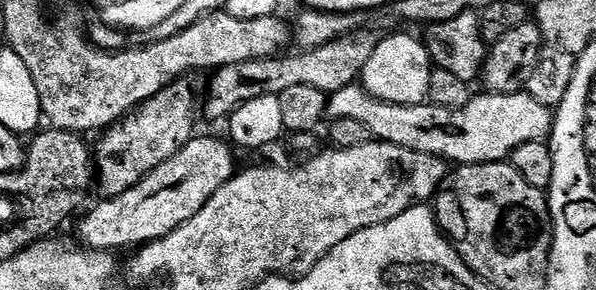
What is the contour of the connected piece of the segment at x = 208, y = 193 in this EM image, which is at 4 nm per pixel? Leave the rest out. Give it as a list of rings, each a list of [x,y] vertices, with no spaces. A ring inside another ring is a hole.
[[[201,136],[191,138],[188,144],[184,144],[184,148],[180,148],[180,152],[176,152],[176,156],[172,156],[172,160],[148,172],[148,176],[144,176],[144,180],[128,188],[128,192],[99,201],[99,206],[92,207],[78,222],[77,241],[88,250],[119,252],[118,250],[126,250],[129,246],[141,248],[147,242],[159,242],[164,236],[180,228],[180,224],[192,220],[192,216],[196,216],[196,212],[200,212],[200,208],[204,208],[204,204],[208,204],[208,200],[212,200],[216,191],[224,184],[228,184],[228,180],[236,173],[233,154],[235,151],[225,141],[223,142],[218,138],[201,138]]]

